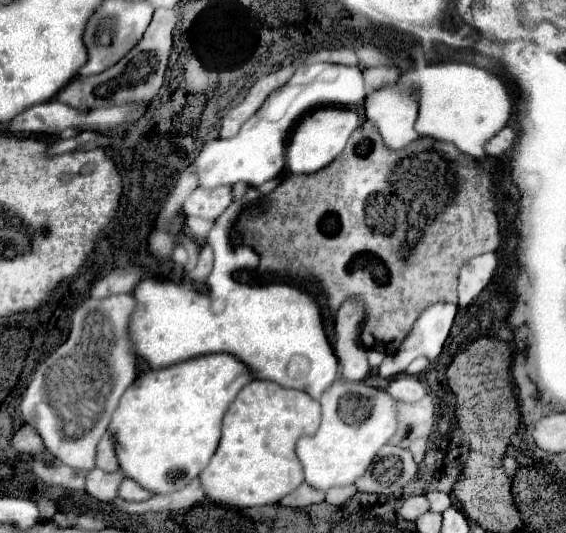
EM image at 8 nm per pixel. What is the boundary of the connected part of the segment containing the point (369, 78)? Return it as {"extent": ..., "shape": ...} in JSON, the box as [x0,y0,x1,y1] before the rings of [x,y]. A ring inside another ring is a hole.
{"extent":[362,65,400,91],"shape":[[[380,65],[380,67],[368,67],[362,71],[364,75],[364,85],[368,91],[392,85],[398,81],[400,71],[396,67],[388,67],[388,65]]]}

